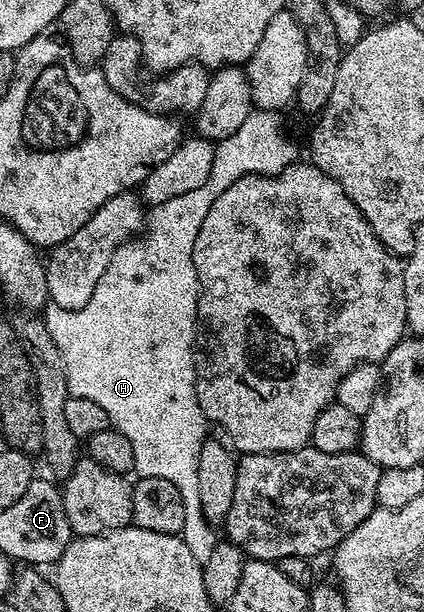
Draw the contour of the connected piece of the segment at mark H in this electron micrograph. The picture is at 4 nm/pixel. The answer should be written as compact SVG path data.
M252 109L245 124L241 124L241 128L237 128L237 132L233 132L233 136L225 136L225 140L221 140L215 146L211 175L205 184L201 184L201 188L193 188L193 192L185 192L185 196L173 196L173 200L165 200L159 206L150 207L145 218L145 233L142 236L135 236L122 242L117 248L117 252L113 252L113 260L109 260L109 268L105 268L105 276L101 276L97 288L93 288L93 296L89 296L89 304L85 304L85 308L70 310L51 304L41 314L43 321L47 323L49 328L49 336L53 336L53 340L57 344L57 348L61 348L61 356L65 360L68 395L72 398L85 396L85 400L93 400L100 408L105 408L111 426L121 431L129 439L129 444L133 444L134 473L139 478L169 480L169 484L173 484L176 486L177 492L181 492L181 500L185 504L185 528L181 537L185 548L189 548L189 552L193 552L193 560L197 560L200 564L209 560L217 541L217 535L215 535L216 527L209 520L205 520L205 512L201 512L201 499L197 489L197 456L201 456L201 444L206 442L209 437L209 423L201 412L195 391L199 281L197 280L197 272L193 268L193 244L197 240L197 232L201 232L201 220L205 220L205 212L209 212L213 200L217 200L217 196L221 196L221 192L225 192L225 188L229 188L229 184L241 180L247 174L280 174L282 170L296 161L295 146L283 135L283 122L279 117L280 115L273 110Z

